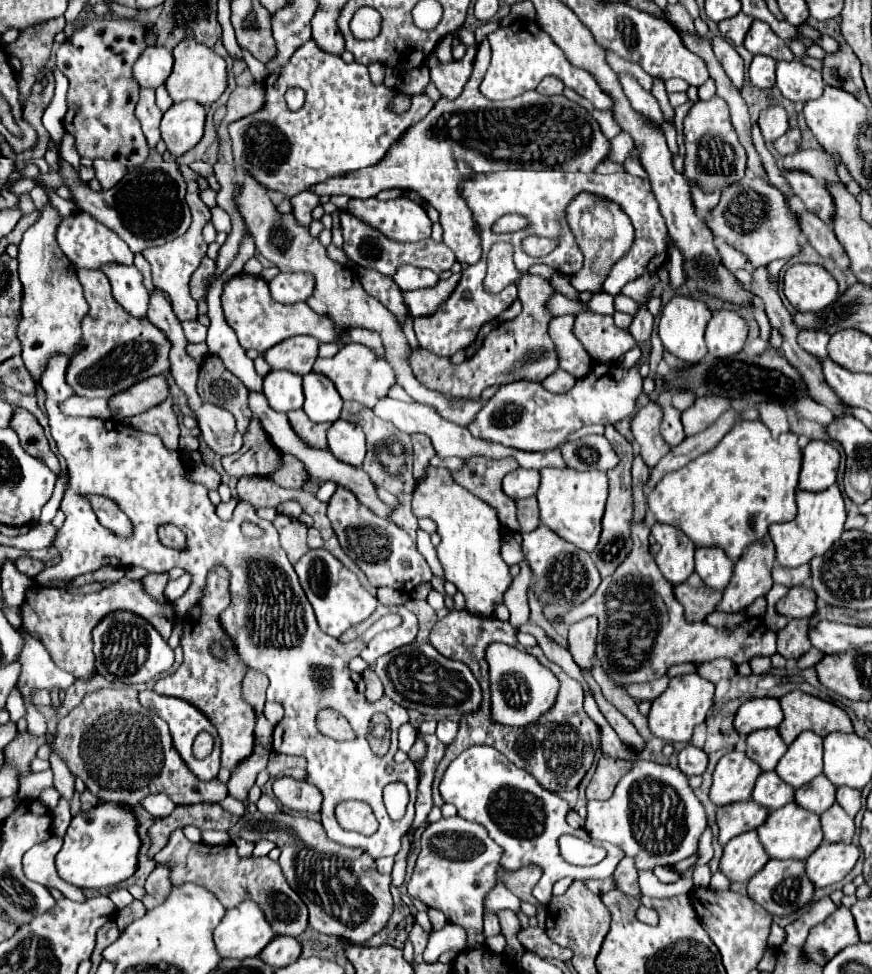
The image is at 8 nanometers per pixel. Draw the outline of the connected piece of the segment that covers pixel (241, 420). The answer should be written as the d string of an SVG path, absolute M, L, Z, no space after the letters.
M208 355L200 365L198 393L204 401L226 407L236 417L238 431L246 433L252 419L252 411L248 407L248 389L224 367L218 355Z

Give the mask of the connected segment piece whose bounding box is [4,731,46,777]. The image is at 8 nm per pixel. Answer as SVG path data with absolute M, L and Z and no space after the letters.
M22 731L14 737L14 741L4 749L6 759L14 759L14 763L18 763L20 775L28 775L28 765L30 761L36 757L36 751L40 745L44 745L46 739L44 737L32 737L28 731Z

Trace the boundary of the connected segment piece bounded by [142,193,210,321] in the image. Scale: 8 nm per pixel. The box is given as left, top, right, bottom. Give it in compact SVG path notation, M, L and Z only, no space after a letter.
M188 193L186 195L186 201L188 201L190 213L192 213L192 225L190 225L190 229L182 237L178 237L174 241L168 241L162 247L150 247L150 249L142 251L144 259L152 265L154 287L160 287L162 291L168 293L168 297L172 301L172 309L174 309L174 313L176 313L176 317L180 321L190 321L190 319L196 319L198 317L198 313L196 313L196 301L190 295L188 283L190 283L192 273L198 269L200 261L206 257L208 245L202 239L202 229L210 221L210 209L200 201L198 193Z

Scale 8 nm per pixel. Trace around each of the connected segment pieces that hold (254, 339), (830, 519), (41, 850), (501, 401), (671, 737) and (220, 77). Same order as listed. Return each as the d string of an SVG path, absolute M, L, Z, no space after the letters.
M246 273L232 277L224 285L222 309L224 309L226 323L234 329L234 333L238 337L238 343L244 349L256 349L260 353L268 351L270 347L278 345L284 339L296 337L296 335L312 335L312 337L320 339L322 343L338 343L340 333L346 331L346 327L336 325L328 315L318 315L306 303L296 303L296 305L276 303L270 297L268 281L264 281L262 277L246 275Z
M832 485L820 493L796 491L796 503L798 503L798 515L792 521L774 523L770 527L770 537L776 545L776 559L784 567L798 567L802 563L808 563L816 555L824 555L832 547L832 543L842 535L846 521L844 497L838 485Z
M50 837L42 843L38 843L36 847L32 847L24 859L22 859L22 867L24 867L24 875L30 881L36 883L44 883L46 887L54 887L58 891L62 891L64 897L74 899L78 903L86 901L86 895L80 887L74 887L66 881L62 881L56 873L56 865L54 865L54 857L62 847L62 839L60 837Z
M598 363L594 371L586 379L578 381L574 385L574 391L566 395L554 395L546 391L544 385L540 383L510 383L506 387L500 387L496 395L478 411L476 419L466 429L476 439L494 441L494 443L500 443L504 447L512 447L518 451L548 451L548 449L560 447L560 443L566 441L570 431L576 431L584 425L594 425L594 423L614 425L620 419L628 417L634 411L636 399L640 393L642 393L642 377L638 373L638 365L632 369L622 369L614 363Z
M696 673L678 675L674 679L670 679L668 689L652 703L652 709L648 715L650 731L668 743L678 743L678 741L688 743L694 727L704 723L706 713L712 707L712 697L714 697L714 683L702 679Z
M186 39L182 43L178 43L178 47L174 47L172 51L174 55L174 69L170 73L170 77L166 79L166 89L168 95L178 103L178 101L186 101L186 99L194 99L202 105L210 105L214 103L226 89L226 61L214 53L214 49Z

